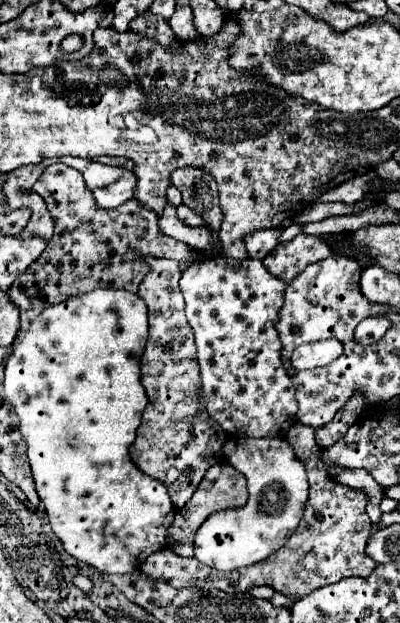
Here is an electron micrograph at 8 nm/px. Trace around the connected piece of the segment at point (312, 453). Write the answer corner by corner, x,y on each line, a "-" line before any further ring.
295,422
287,432
289,444
303,460
309,478
309,502
301,528
293,534
289,554
271,554
267,560
249,566
251,586
271,586
277,592
289,594
293,600
313,592
319,586
339,582
345,576
369,576
377,566
365,552
371,536
371,522
365,512
369,496
335,482
321,460
321,448
315,442
311,426

